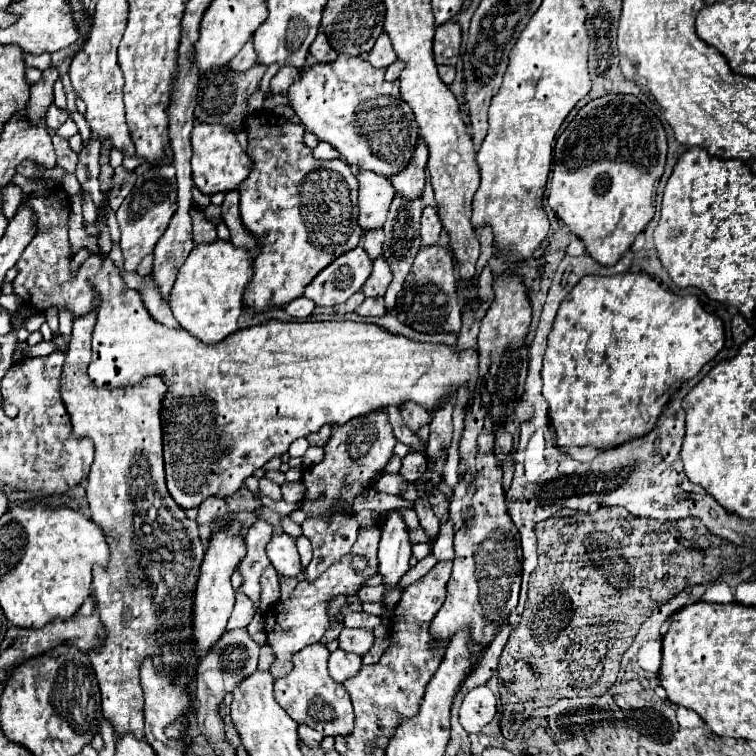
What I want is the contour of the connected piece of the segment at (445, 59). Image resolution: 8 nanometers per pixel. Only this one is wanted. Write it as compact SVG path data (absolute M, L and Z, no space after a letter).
M446 22L436 28L434 36L434 60L436 64L448 64L454 66L458 62L458 52L460 52L460 40L462 32L456 22Z

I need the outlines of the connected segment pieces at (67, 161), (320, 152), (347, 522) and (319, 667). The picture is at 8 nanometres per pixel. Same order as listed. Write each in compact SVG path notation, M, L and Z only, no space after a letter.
M52 136L52 144L54 144L54 150L56 150L56 158L58 158L58 166L66 172L74 172L76 170L76 162L78 162L78 154L70 150L68 146L68 140L62 138L62 136Z
M320 142L320 144L314 148L314 156L316 156L316 158L340 158L340 152L338 152L336 148L332 148L330 144Z
M324 514L322 518L306 518L302 530L314 546L314 558L306 568L306 578L314 580L350 552L360 526L354 514Z
M312 644L302 648L292 658L292 672L274 682L274 698L276 702L290 714L290 718L298 724L306 724L324 736L350 734L354 726L354 712L350 694L346 694L344 684L338 684L330 678L326 662L328 648L324 644Z

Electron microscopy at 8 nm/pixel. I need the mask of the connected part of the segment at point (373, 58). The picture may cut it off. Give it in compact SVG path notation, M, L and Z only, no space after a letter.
M386 32L376 40L376 44L374 44L372 52L368 52L366 60L368 60L372 66L382 66L382 68L390 66L390 64L396 60L396 54L394 54L394 48L392 48L390 36L388 36Z

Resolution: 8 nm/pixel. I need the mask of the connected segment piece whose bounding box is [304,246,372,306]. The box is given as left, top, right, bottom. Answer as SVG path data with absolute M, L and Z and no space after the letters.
M362 246L336 258L326 270L322 270L308 286L304 296L318 306L336 306L346 302L354 292L362 288L372 272L372 260Z

